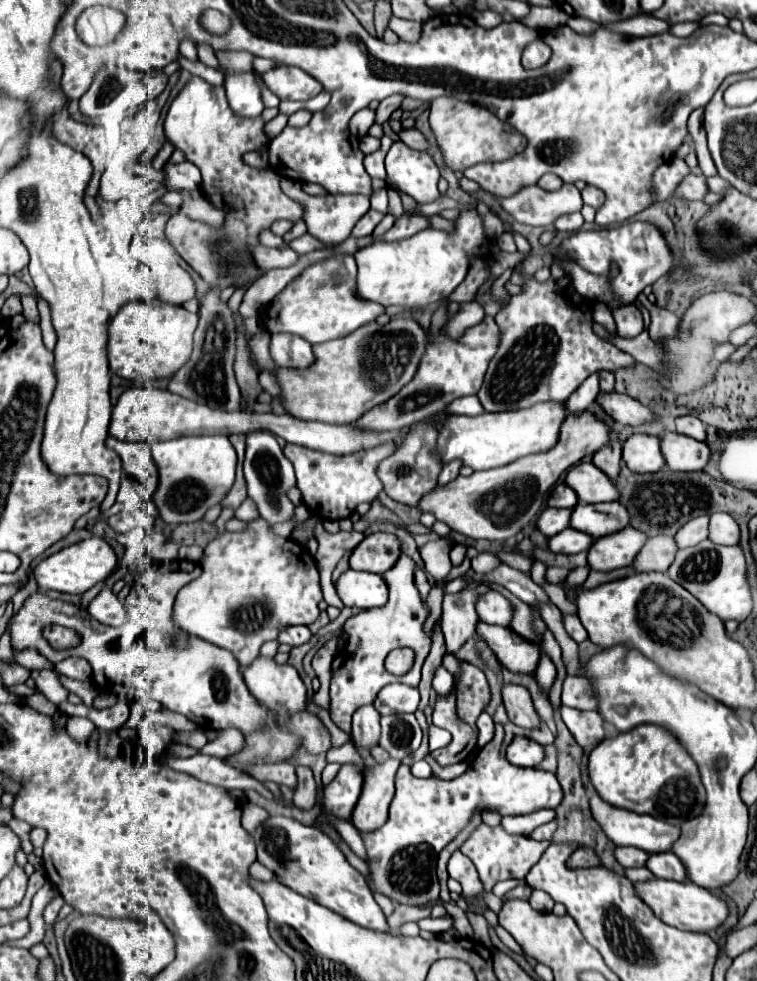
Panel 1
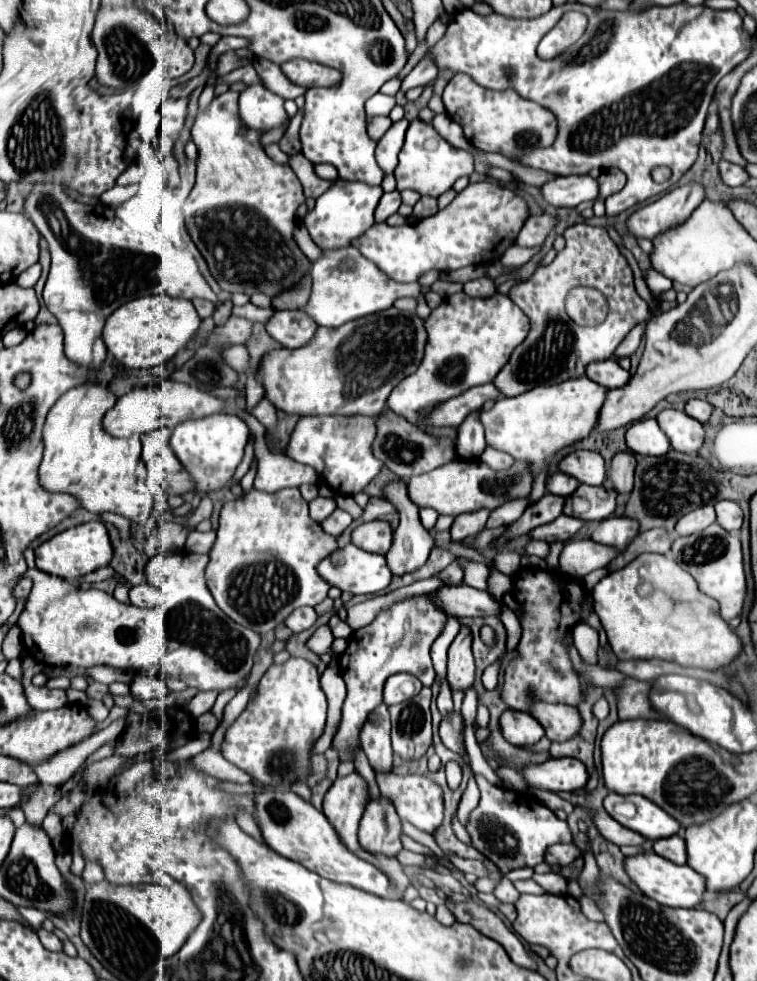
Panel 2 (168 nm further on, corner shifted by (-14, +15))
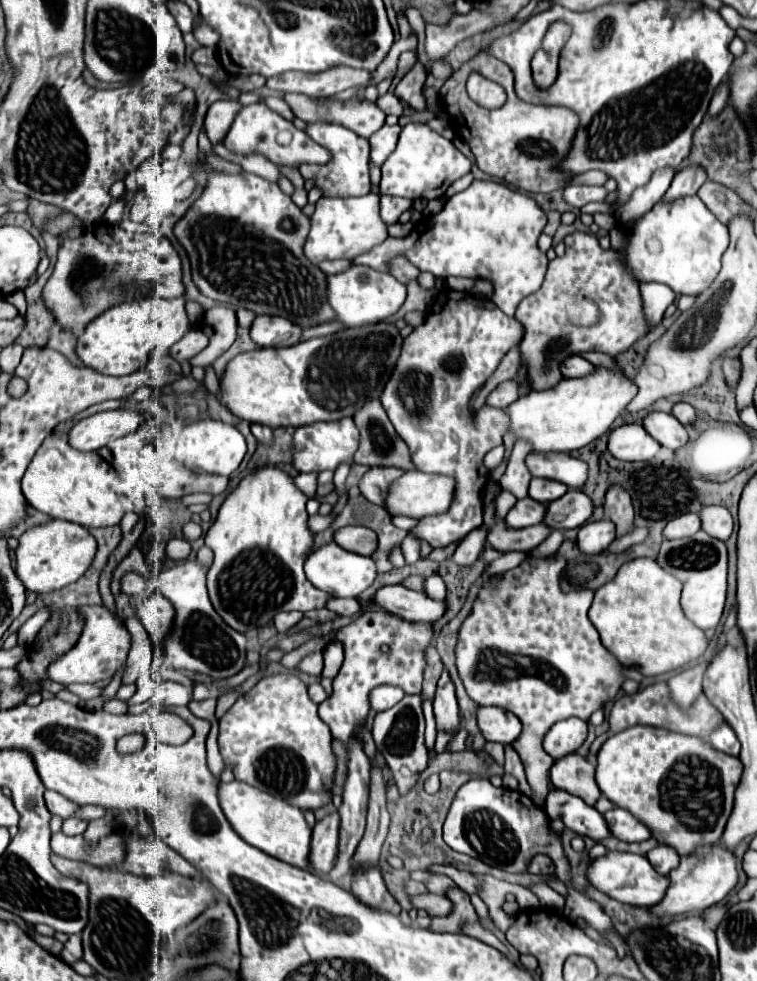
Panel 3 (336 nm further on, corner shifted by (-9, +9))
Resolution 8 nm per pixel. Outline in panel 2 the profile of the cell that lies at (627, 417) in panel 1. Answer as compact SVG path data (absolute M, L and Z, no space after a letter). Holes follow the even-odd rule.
M607 359L607 361L597 361L587 365L587 373L585 373L591 381L607 387L607 389L619 389L623 385L627 385L627 381L631 379L629 371L621 369L617 365L617 361Z

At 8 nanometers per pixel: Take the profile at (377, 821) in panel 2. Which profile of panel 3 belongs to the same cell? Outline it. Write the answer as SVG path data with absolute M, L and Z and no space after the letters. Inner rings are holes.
M378 865L368 869L366 873L360 873L352 879L352 895L360 901L366 903L368 907L378 907L382 911L390 911L392 915L400 913L400 905L396 899L388 893Z

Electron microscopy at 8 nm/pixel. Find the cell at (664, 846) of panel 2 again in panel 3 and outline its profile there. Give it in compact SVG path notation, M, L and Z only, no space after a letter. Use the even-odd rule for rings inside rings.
M658 845L656 849L648 851L646 857L648 857L650 865L652 865L660 875L668 875L668 873L670 873L674 867L678 867L678 863L680 863L678 853L676 853L674 849L666 847L666 845Z

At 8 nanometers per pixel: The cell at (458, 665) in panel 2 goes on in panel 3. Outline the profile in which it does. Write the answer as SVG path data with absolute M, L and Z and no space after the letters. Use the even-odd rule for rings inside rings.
M442 671L442 677L438 681L436 697L434 697L434 717L436 717L436 729L454 735L458 727L458 701L454 693L454 685L446 671Z

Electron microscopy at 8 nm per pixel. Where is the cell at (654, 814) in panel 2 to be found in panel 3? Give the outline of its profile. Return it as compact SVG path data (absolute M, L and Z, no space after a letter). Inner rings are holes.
M614 807L612 811L604 813L606 825L610 827L610 833L620 839L620 841L646 841L650 839L650 831L644 823L640 823L632 813L628 813L626 809Z

